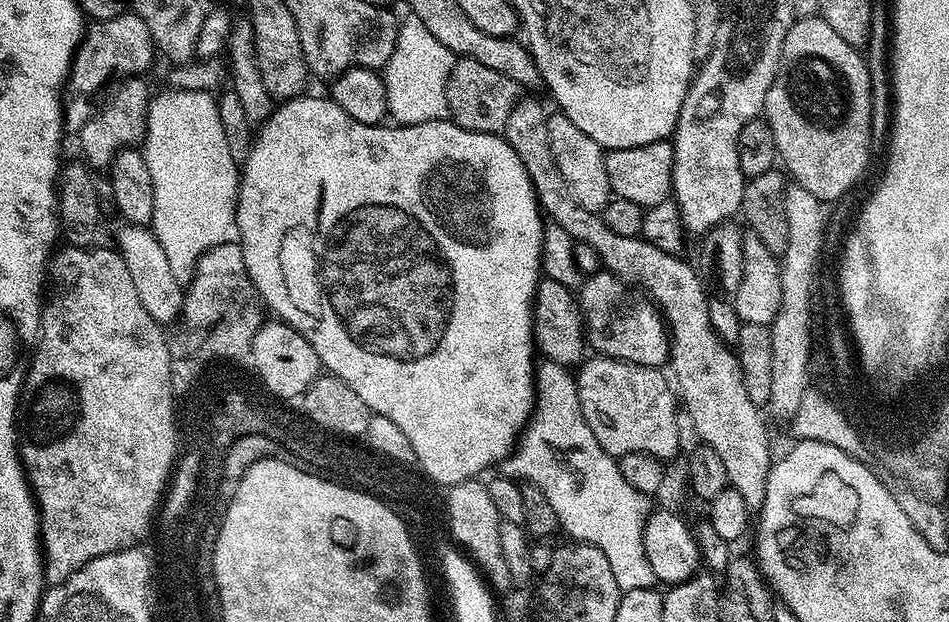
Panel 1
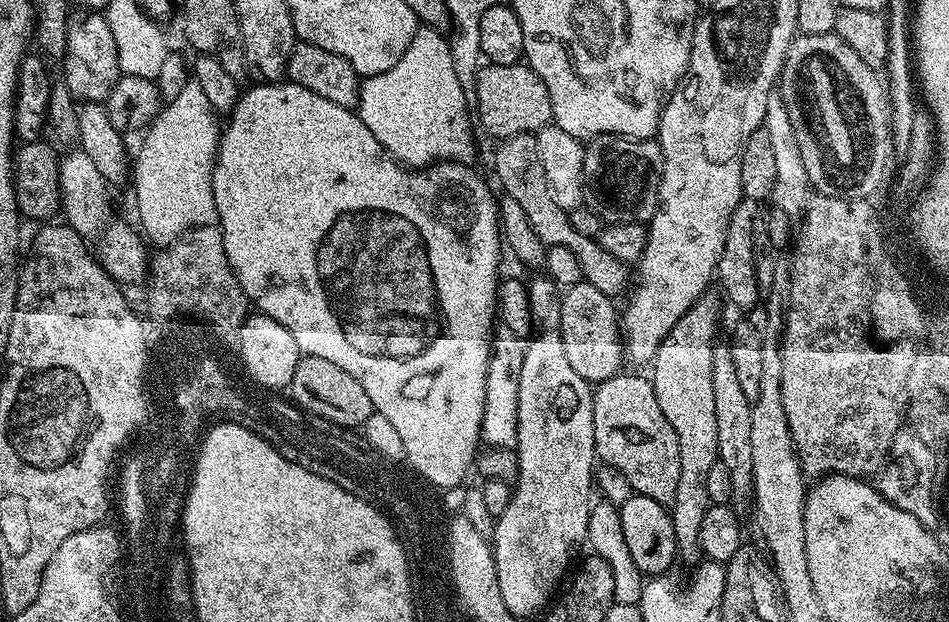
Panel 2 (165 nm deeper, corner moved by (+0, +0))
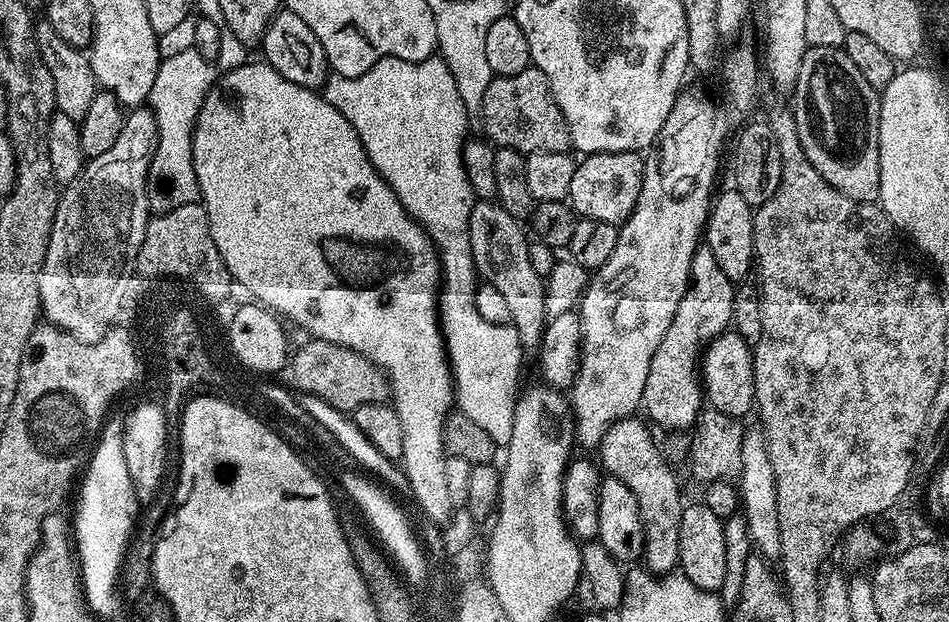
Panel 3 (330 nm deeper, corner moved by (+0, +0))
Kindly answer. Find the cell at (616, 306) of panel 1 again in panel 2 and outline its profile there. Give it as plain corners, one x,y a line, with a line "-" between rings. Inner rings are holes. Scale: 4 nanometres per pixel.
587,282
570,285
563,289
560,301
560,337
566,350
566,358
576,373
589,384
601,384
606,378
617,375
620,367
625,367
624,341
622,339
622,316
614,305
613,297
602,294
598,286
590,286

